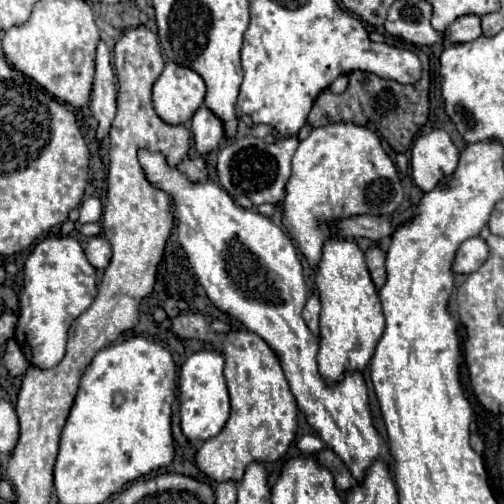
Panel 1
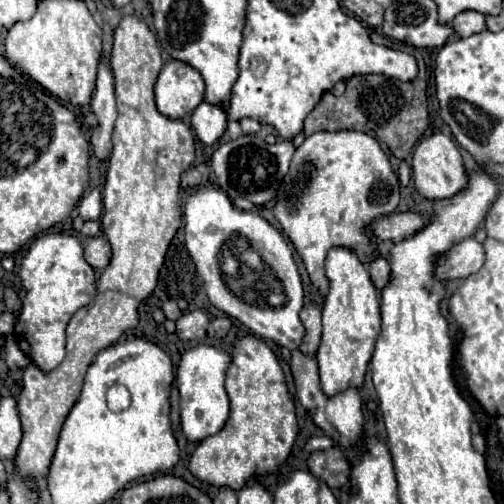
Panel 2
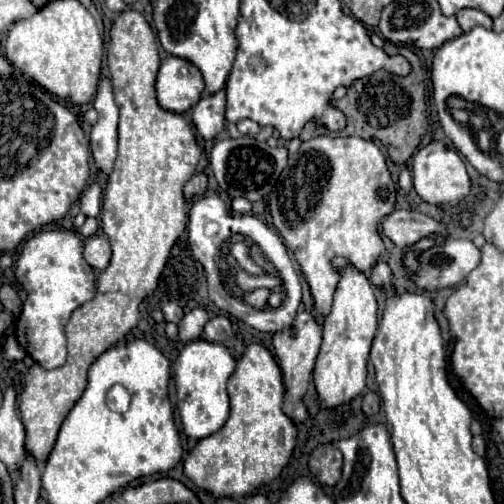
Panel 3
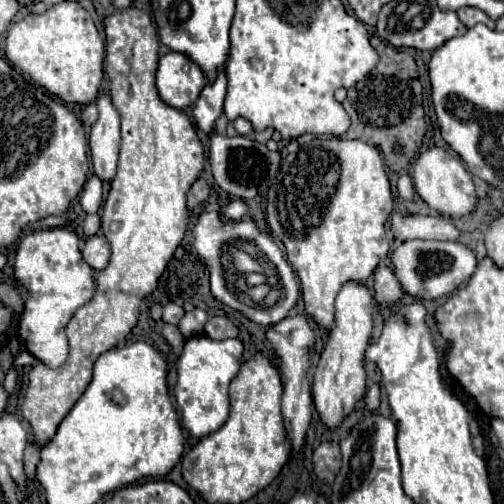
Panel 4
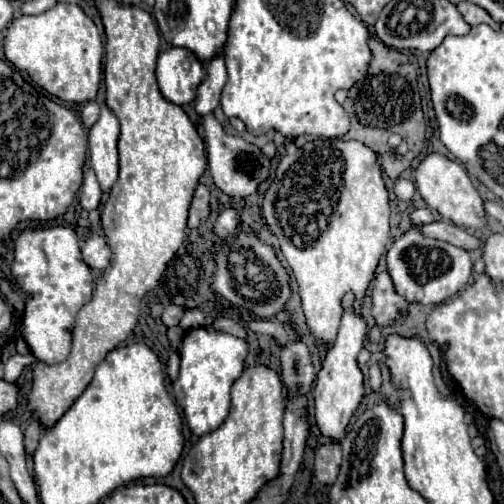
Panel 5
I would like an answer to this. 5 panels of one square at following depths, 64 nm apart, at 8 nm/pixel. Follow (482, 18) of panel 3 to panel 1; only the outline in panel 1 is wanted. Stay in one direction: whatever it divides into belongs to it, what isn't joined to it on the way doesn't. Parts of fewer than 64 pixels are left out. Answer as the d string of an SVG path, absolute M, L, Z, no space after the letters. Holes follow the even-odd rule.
M474 14L456 18L456 22L450 24L446 36L448 36L450 44L464 44L464 42L472 42L472 40L480 38L482 36L480 18L474 16Z

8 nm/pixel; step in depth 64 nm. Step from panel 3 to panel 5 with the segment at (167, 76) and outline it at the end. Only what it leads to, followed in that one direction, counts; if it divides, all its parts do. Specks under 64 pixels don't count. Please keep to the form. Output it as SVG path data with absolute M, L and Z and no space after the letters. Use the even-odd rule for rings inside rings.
M168 48L158 56L156 66L158 88L172 104L188 104L196 98L196 90L204 80L202 62L184 48Z

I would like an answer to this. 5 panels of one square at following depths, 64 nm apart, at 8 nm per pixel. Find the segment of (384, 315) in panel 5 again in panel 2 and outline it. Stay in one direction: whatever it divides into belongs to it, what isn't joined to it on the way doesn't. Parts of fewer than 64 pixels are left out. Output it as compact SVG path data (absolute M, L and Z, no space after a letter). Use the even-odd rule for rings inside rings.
M376 256L370 264L368 264L368 272L374 284L388 284L390 280L390 268L388 268L388 260L382 256Z

